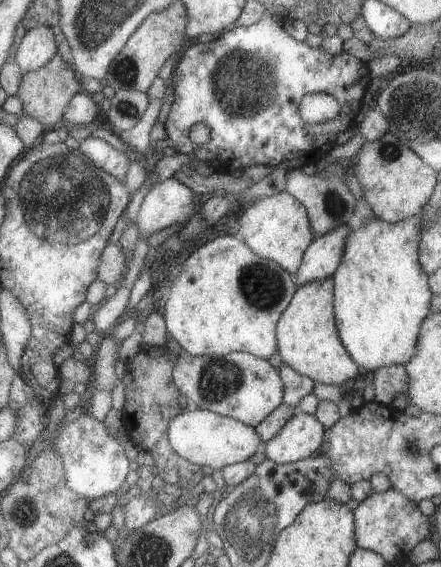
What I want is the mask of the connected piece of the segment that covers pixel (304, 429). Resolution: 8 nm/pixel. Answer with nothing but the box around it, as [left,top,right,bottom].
[263,412,324,464]

